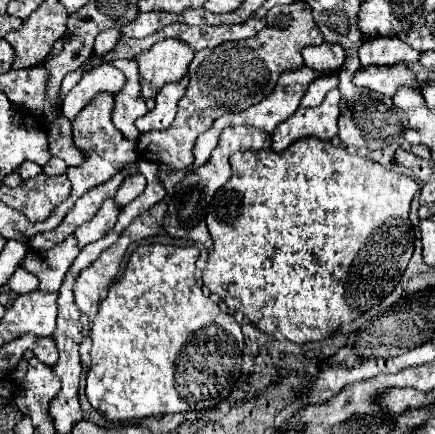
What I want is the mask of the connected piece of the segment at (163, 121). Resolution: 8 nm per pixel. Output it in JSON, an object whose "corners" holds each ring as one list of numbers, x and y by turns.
{"corners":[[181,78,179,82,167,84,159,94,155,96,157,106,153,112,147,112,143,118,135,120,135,128,139,132,149,132,149,130,165,130,171,126,175,114,177,114,177,102,183,98,183,92,187,88,189,78]]}

